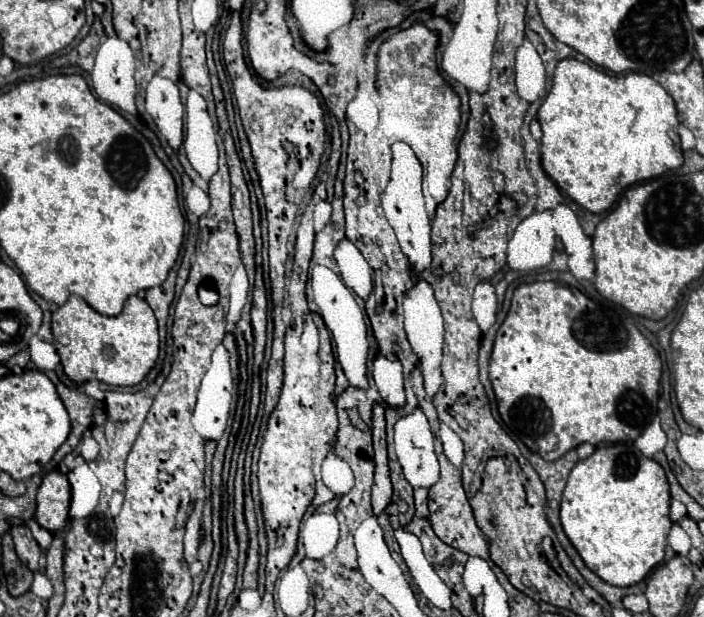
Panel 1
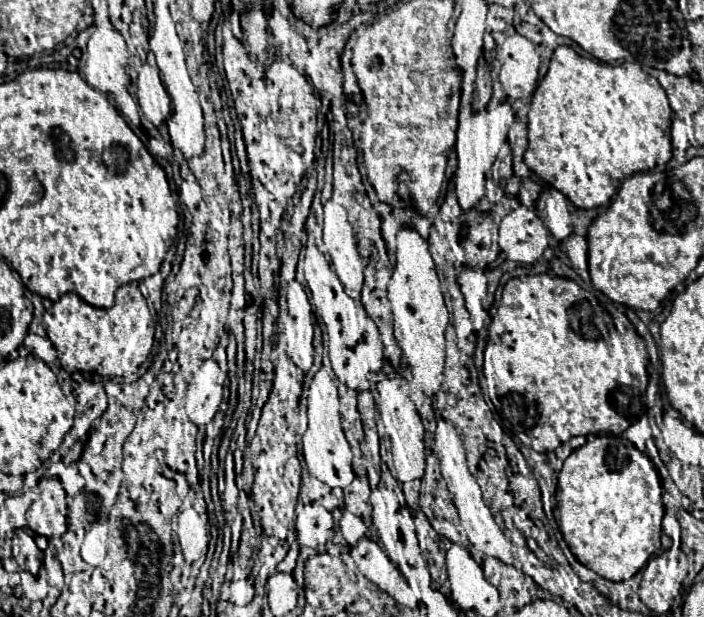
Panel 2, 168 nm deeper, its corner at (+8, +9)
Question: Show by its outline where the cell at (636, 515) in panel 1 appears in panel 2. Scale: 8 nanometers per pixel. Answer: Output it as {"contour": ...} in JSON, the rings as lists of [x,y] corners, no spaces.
{"contour":[[[592,436],[592,438],[588,438],[580,448],[572,450],[570,456],[564,460],[564,464],[558,472],[558,478],[556,478],[556,486],[558,486],[558,492],[556,492],[556,502],[558,502],[558,506],[556,506],[556,524],[558,524],[558,530],[560,530],[568,550],[572,552],[572,556],[578,558],[578,562],[582,562],[582,566],[586,566],[588,570],[594,570],[594,574],[598,574],[600,578],[610,578],[610,582],[628,580],[644,568],[646,560],[649,560],[652,554],[658,555],[663,552],[660,540],[660,534],[662,534],[660,522],[662,522],[664,516],[664,506],[662,506],[660,476],[658,476],[658,471],[652,461],[644,453],[636,450],[634,444],[628,442],[624,436]]]}

